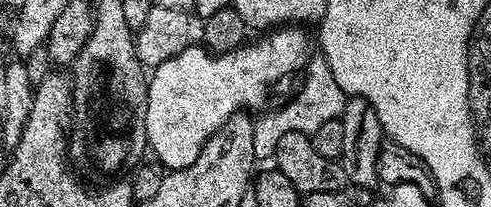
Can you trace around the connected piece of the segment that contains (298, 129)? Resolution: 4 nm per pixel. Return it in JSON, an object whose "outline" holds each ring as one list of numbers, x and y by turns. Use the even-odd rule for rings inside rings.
{"outline":[[322,57,309,58,302,82,295,94,285,102,288,104,278,108,277,111,269,110,255,120,254,153,257,160,271,160,278,149,278,141,282,141,286,133,302,133,311,137,315,131,322,129,322,125,326,125,326,121,340,119,344,113,345,102,344,90,340,88,338,81,334,81,334,73,330,73,328,62]]}

